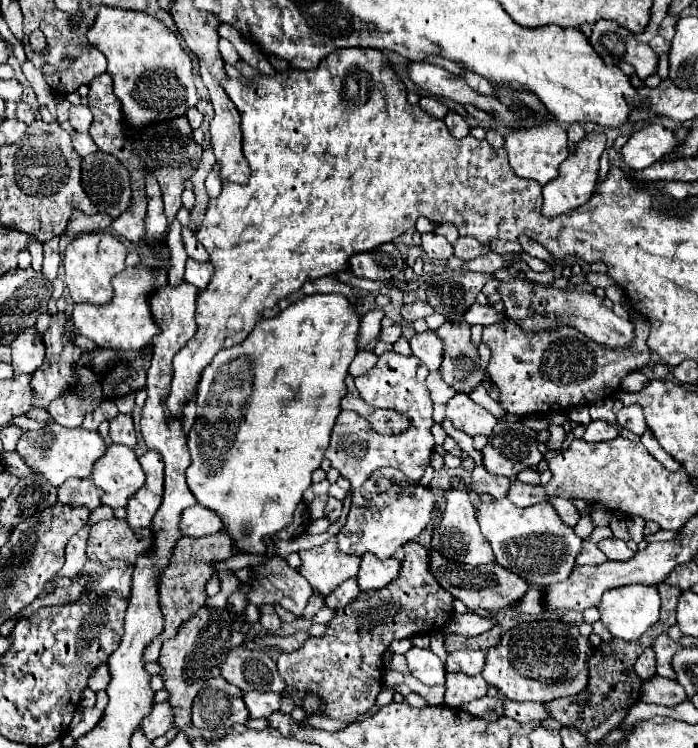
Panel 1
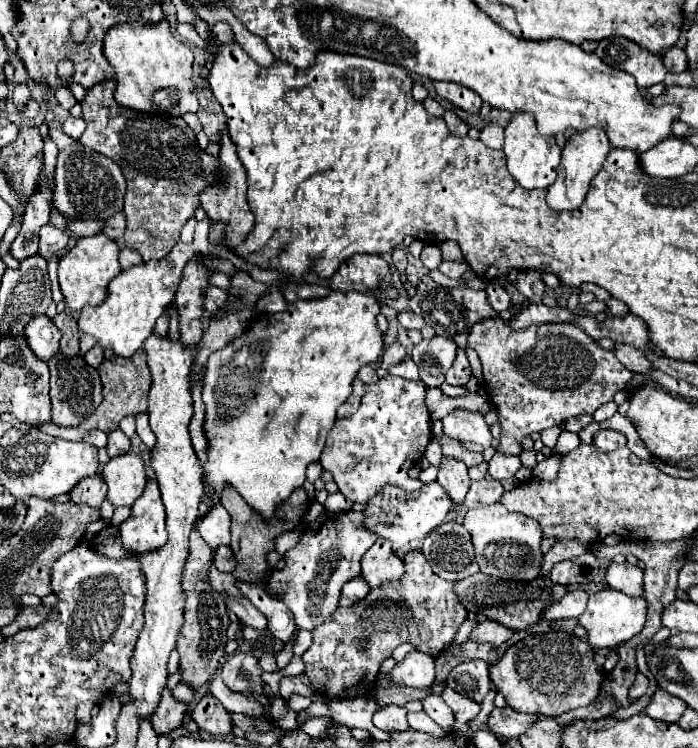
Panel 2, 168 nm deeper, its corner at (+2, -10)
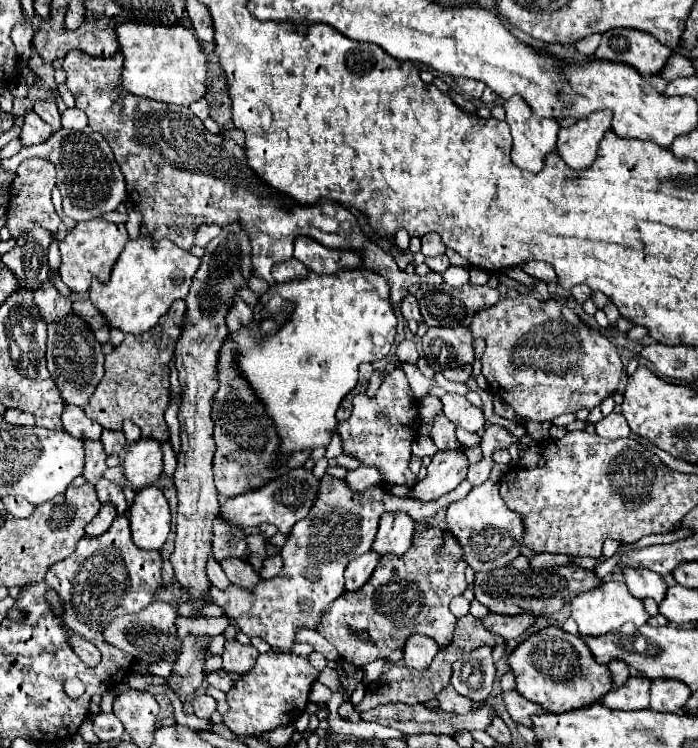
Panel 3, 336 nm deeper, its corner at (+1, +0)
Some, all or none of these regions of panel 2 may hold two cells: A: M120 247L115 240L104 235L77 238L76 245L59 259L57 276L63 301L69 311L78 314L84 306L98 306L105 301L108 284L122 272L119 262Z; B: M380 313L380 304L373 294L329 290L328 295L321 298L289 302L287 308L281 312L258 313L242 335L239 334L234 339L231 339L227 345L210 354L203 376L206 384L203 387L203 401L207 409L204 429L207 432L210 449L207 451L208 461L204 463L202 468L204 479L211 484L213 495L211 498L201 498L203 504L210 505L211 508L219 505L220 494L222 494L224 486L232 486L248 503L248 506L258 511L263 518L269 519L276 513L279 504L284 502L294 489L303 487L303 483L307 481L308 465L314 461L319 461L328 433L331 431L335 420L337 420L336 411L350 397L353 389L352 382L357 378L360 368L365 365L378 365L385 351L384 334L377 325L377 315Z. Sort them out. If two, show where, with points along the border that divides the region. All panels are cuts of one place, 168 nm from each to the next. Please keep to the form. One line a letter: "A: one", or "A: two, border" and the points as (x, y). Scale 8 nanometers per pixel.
A: one
B: one

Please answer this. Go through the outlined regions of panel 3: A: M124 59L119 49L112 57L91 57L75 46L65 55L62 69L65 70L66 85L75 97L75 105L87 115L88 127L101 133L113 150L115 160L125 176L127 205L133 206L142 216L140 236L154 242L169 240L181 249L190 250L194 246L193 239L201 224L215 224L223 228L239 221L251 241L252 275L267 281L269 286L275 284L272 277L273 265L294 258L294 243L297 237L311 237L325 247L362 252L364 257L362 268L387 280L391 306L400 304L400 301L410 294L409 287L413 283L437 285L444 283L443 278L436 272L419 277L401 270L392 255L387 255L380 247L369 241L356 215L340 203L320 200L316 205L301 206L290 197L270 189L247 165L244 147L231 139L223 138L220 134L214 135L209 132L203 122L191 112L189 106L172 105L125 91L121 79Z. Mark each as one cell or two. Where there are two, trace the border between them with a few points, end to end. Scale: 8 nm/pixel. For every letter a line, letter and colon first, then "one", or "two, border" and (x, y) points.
A: one

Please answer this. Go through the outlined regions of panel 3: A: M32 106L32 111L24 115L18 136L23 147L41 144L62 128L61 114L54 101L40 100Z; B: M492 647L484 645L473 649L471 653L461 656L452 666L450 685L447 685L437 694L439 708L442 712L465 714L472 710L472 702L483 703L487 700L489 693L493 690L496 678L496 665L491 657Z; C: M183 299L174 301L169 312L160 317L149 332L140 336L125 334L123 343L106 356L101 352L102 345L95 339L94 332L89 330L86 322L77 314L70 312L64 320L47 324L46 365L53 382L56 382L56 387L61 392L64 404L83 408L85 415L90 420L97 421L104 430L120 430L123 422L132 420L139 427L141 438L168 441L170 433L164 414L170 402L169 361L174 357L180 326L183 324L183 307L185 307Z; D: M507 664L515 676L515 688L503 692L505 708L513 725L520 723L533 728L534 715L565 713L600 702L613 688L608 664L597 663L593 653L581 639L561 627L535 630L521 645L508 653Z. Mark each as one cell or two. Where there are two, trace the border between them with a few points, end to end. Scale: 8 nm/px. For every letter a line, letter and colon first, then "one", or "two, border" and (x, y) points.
A: two, border (32, 111), (34, 110), (54, 131)
B: two, border (450, 685), (461, 694), (472, 701)
C: two, border (105, 356), (102, 377), (84, 408)
D: two, border (514, 690), (527, 699), (537, 702), (546, 711)

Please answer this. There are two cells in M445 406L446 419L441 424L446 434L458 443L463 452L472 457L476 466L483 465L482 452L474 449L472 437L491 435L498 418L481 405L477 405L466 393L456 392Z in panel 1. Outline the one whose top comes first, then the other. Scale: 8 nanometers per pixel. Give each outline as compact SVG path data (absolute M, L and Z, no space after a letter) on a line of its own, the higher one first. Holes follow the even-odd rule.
M456 392L456 395L451 397L445 406L445 416L452 422L453 427L472 437L475 435L491 435L499 421L487 409L477 405L466 393Z
M448 418L443 420L441 424L443 429L446 431L446 434L450 435L456 443L458 443L460 449L472 457L476 466L484 464L482 463L482 452L475 450L473 447L473 439L471 435L467 435L467 433L453 427L454 425L452 425L452 422Z

